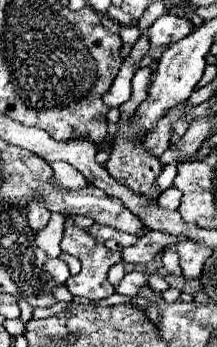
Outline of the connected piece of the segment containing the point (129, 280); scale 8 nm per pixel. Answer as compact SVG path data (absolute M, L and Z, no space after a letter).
M133 271L123 277L123 280L117 286L117 293L134 297L146 285L148 285L148 276L144 273Z

